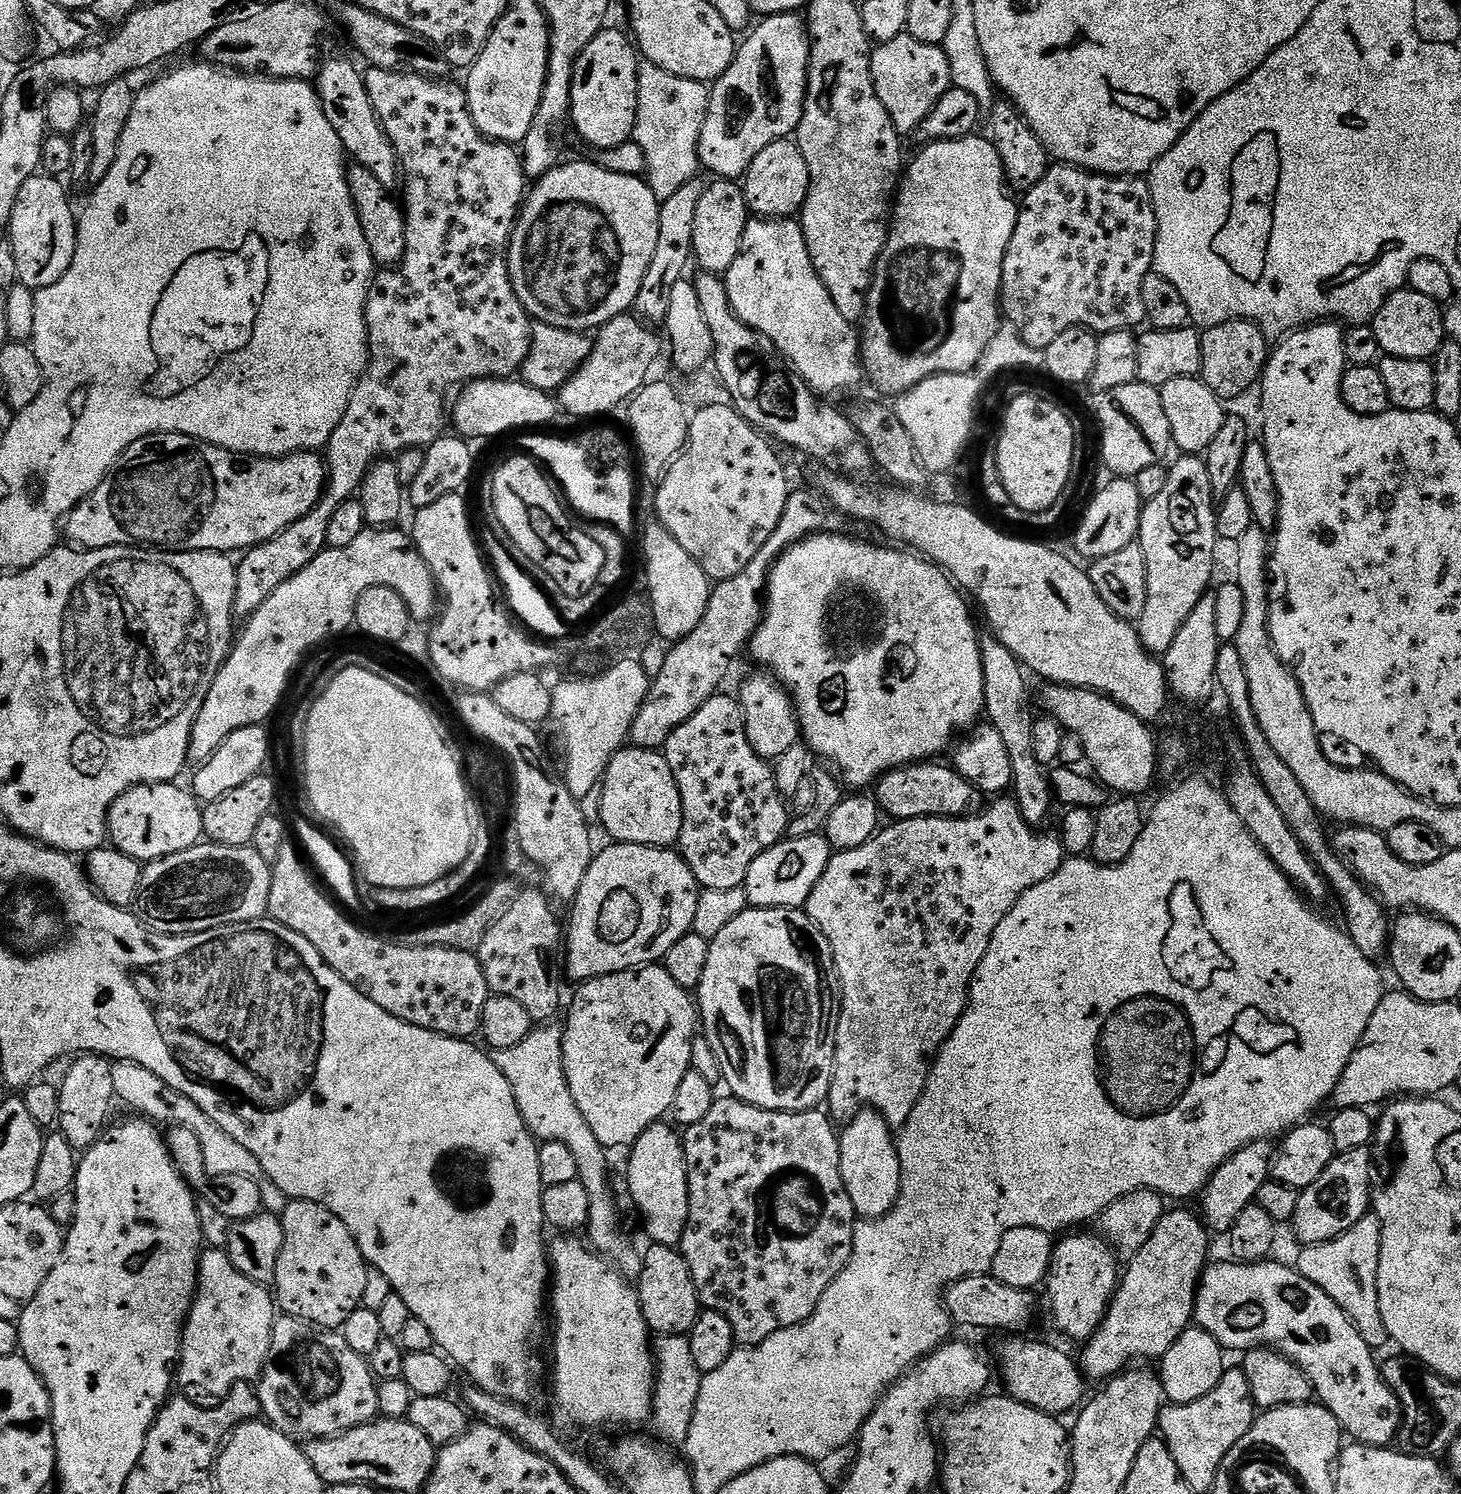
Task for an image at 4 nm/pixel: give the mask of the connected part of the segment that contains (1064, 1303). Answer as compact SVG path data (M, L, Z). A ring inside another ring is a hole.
M1088 1230L1065 1235L1065 1240L1053 1247L1052 1265L1048 1267L1046 1280L1048 1308L1052 1311L1053 1326L1058 1331L1065 1332L1070 1339L1080 1340L1079 1342L1087 1342L1100 1328L1118 1283L1117 1253L1103 1235L1091 1236L1084 1231Z

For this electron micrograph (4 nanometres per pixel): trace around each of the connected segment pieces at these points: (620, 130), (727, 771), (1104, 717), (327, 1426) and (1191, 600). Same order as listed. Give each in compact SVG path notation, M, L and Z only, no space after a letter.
M612 26L605 27L589 42L586 50L582 50L574 66L570 124L576 127L577 134L592 150L627 144L636 130L638 78L642 60L635 43L625 36Z
M724 695L711 696L701 708L690 714L682 726L671 732L662 749L682 798L682 830L678 851L690 866L701 889L710 890L743 888L754 858L785 839L790 819L789 805L775 784L773 765L763 760L746 738L739 699L732 697L731 700Z
M1048 684L1044 692L1044 708L1049 717L1057 720L1065 733L1077 736L1084 747L1084 759L1090 765L1095 779L1105 789L1119 794L1124 798L1140 798L1143 792L1156 780L1156 752L1158 756L1158 744L1152 737L1152 732L1145 721L1140 720L1130 710L1126 710L1118 702L1114 702L1109 696L1103 696L1101 692L1091 692L1089 688L1069 688L1067 684Z
M281 1315L277 1319L270 1338L270 1354L266 1354L264 1371L255 1390L260 1399L263 1419L297 1442L337 1436L346 1430L354 1430L354 1426L368 1424L380 1416L378 1381L372 1375L367 1359L354 1354L354 1350L350 1350L346 1338L339 1331L320 1328L317 1324L293 1316Z
M1184 454L1179 458L1181 460L1176 465L1168 468L1168 481L1162 494L1147 501L1140 513L1138 543L1146 558L1146 610L1140 615L1138 631L1142 646L1153 654L1163 654L1174 646L1174 638L1178 638L1178 630L1182 630L1186 618L1194 614L1194 606L1198 606L1203 596L1209 595L1213 587L1212 575L1216 572L1217 505L1212 498L1208 467L1196 454Z

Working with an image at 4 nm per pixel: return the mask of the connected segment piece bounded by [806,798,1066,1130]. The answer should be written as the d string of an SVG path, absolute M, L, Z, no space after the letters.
M996 798L991 803L989 808L987 805L979 814L971 816L927 816L889 823L889 828L881 827L876 835L871 836L862 846L854 850L836 852L826 866L822 878L818 878L808 899L806 911L808 917L822 930L826 942L830 942L834 976L838 981L838 1015L834 1020L836 1053L826 1101L827 1111L833 1117L850 1118L859 1110L866 1109L877 1112L893 1129L903 1128L922 1094L924 1084L928 1081L928 1069L936 1053L940 1051L954 1026L958 1026L966 1010L968 991L972 989L972 980L976 977L982 958L986 958L990 950L990 938L994 930L998 930L998 922L1002 922L1002 918L1010 914L1014 902L1018 902L1018 898L1022 898L1022 894L1026 894L1030 886L1046 882L1046 878L1050 878L1064 864L1066 853L1060 844L1059 835L1047 836L1046 833L1040 832L1044 830L1037 830L1025 822L1015 799Z

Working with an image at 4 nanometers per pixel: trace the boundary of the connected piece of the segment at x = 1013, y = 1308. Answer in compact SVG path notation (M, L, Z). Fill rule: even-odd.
M990 1274L983 1276L967 1276L955 1280L952 1285L944 1290L942 1301L948 1317L953 1325L964 1328L1001 1328L1004 1334L1020 1334L1023 1328L1032 1324L1036 1316L1035 1291L1026 1288L1015 1288L998 1282Z

